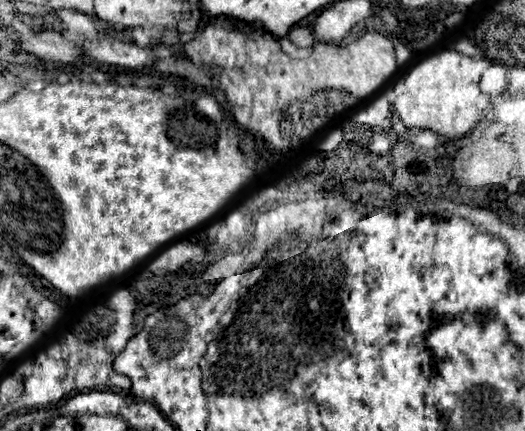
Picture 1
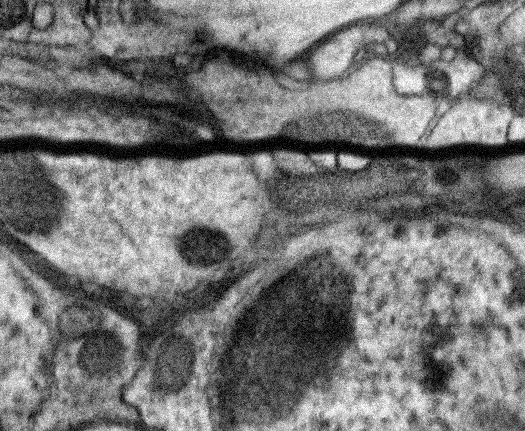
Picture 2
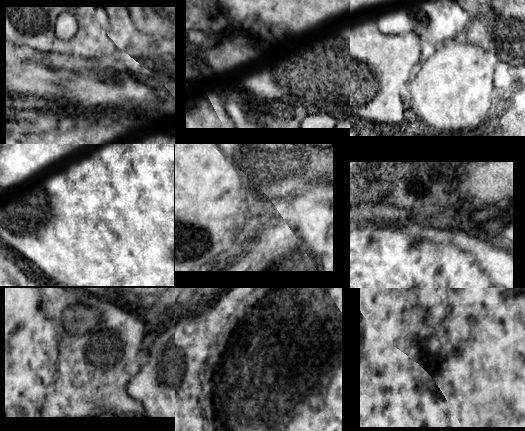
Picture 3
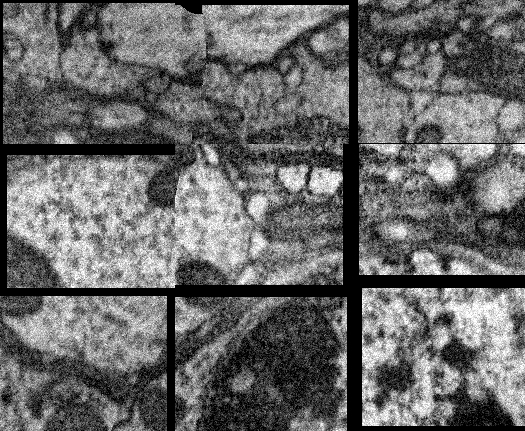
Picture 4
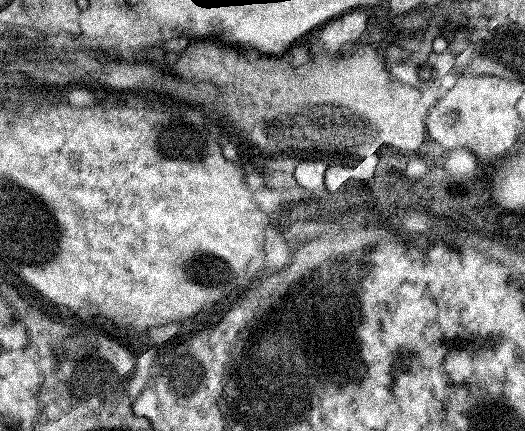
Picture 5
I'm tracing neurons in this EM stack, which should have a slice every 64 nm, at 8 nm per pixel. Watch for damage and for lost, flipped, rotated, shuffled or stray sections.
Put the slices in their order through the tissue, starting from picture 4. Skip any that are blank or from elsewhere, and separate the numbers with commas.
4, 5, 1, 2, 3

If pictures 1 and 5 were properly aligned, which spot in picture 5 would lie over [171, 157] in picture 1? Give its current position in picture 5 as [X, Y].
[159, 169]

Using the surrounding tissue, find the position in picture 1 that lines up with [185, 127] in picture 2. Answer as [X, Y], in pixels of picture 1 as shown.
[190, 98]

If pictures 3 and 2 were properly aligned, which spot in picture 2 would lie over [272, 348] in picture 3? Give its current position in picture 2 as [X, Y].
[278, 333]

